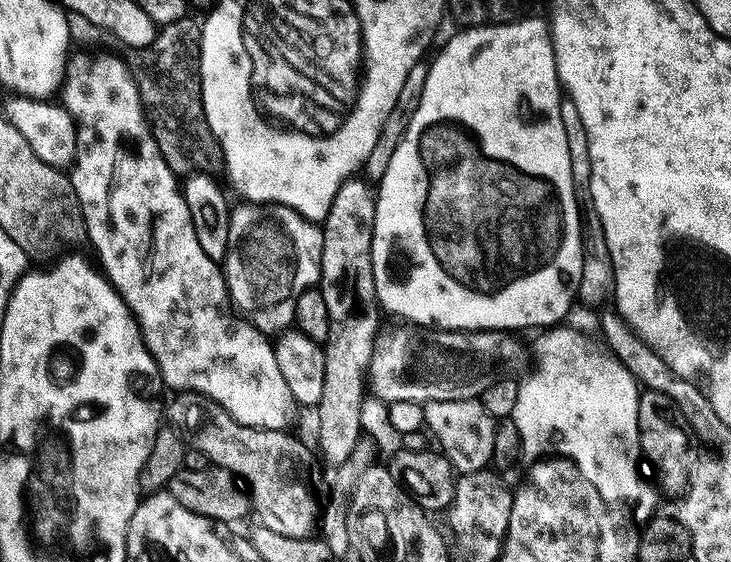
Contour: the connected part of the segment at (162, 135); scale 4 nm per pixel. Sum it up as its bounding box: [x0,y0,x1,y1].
[130,18,224,178]

